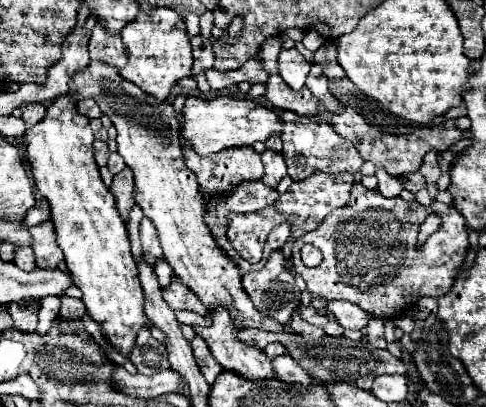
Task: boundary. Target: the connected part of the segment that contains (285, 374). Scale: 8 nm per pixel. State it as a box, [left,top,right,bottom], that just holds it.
[271,353,311,387]

